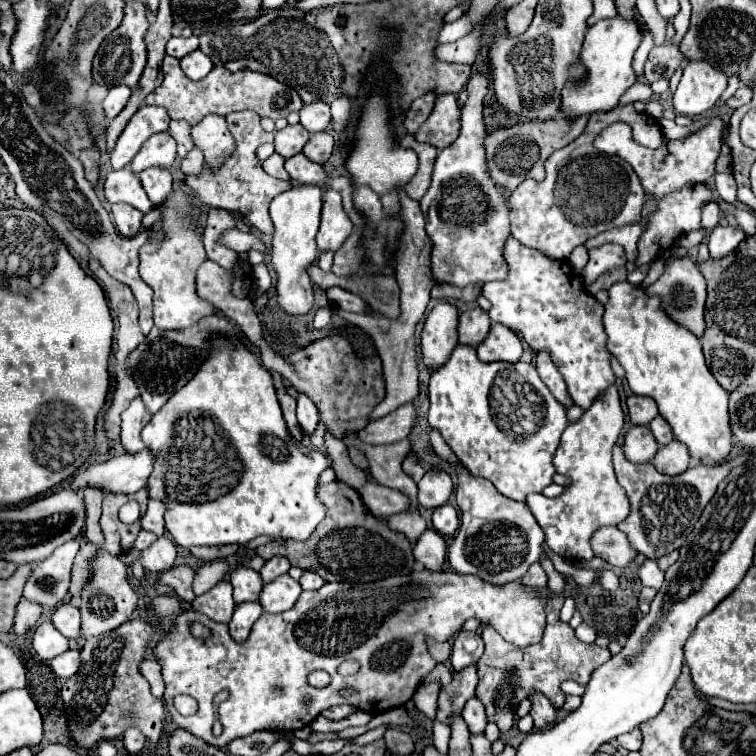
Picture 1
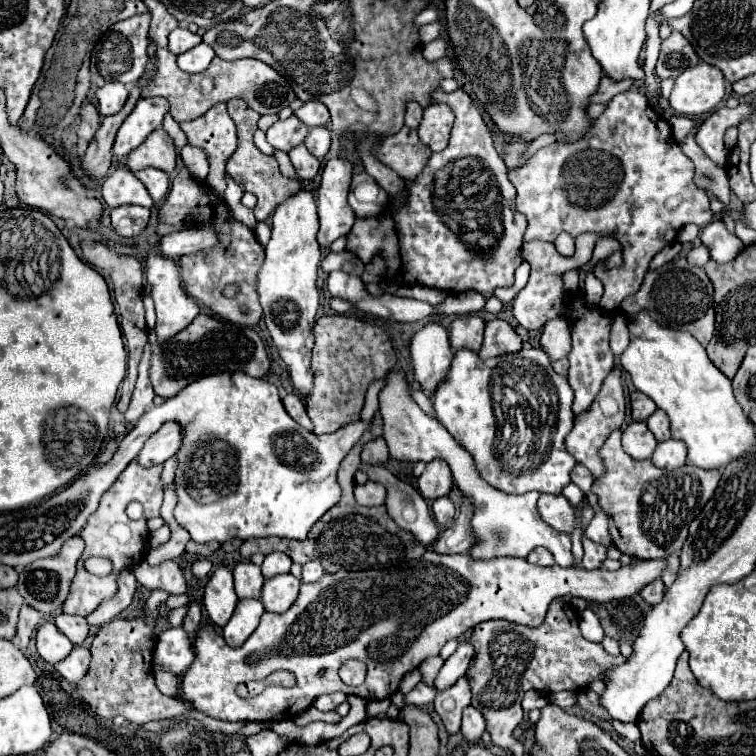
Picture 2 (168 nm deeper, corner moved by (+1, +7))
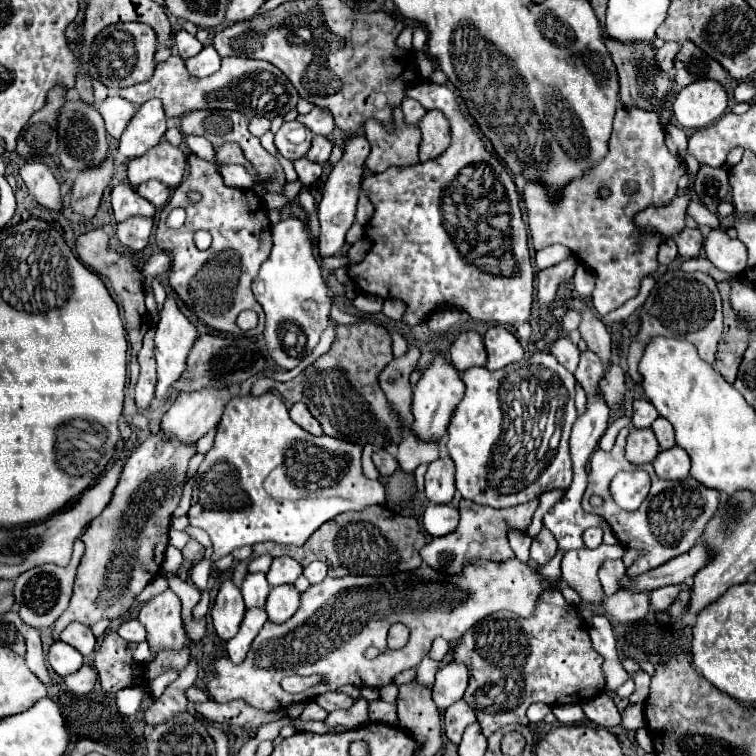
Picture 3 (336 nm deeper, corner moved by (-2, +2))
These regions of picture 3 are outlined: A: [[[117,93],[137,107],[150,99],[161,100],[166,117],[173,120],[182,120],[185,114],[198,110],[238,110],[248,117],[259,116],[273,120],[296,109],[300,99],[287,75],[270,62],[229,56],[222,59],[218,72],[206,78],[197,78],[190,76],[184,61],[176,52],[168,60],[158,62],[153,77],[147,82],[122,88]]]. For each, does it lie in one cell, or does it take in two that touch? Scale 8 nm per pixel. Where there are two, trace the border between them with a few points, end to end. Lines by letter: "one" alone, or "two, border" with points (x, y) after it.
A: one

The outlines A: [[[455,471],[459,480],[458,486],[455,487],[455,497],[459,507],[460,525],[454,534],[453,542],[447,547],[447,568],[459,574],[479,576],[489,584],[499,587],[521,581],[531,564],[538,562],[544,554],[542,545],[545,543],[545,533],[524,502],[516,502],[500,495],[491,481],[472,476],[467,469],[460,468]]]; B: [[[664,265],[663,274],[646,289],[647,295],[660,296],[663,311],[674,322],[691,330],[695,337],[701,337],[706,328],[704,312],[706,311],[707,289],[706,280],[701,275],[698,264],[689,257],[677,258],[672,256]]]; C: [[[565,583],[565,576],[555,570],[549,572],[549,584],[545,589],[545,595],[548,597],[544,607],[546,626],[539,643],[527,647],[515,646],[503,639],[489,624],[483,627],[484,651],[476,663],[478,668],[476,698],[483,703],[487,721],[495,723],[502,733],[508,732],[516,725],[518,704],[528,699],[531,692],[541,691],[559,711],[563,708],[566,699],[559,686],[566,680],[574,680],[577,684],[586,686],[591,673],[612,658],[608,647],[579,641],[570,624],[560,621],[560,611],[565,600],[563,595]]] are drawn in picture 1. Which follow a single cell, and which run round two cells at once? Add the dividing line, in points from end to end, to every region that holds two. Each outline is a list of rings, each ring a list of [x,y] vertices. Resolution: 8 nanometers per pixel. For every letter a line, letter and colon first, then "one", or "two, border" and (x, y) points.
A: one
B: one
C: one

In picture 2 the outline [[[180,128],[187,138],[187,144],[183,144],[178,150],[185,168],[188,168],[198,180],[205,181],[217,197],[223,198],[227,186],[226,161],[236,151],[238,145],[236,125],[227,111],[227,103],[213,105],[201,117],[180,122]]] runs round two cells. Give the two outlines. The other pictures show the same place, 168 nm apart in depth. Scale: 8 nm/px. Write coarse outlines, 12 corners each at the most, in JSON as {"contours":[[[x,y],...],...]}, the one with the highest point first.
{"contours":[[[227,103],[180,122],[187,144],[203,149],[205,182],[217,197],[238,145]],[[183,144],[178,152],[185,168],[205,181],[209,164],[203,149]]]}

